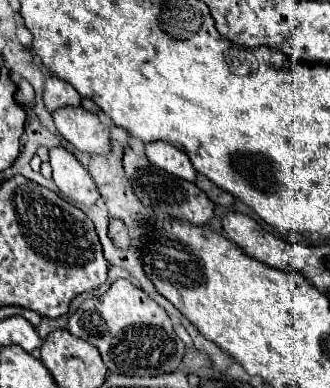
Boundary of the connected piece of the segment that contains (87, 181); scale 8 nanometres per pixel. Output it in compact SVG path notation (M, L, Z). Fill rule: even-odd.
M64 147L50 149L50 165L52 179L64 197L82 205L94 205L98 201L100 193L96 183L70 151Z

